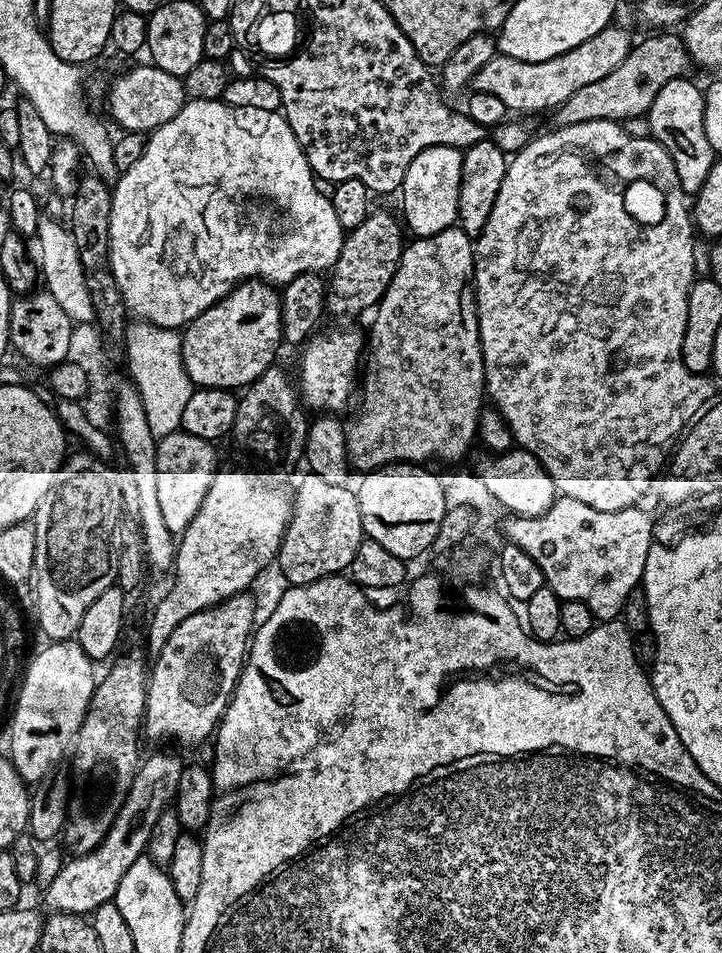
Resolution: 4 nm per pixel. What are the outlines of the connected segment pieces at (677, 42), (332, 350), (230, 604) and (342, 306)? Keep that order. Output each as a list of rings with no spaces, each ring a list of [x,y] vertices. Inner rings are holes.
[[[660,30],[648,34],[644,41],[633,43],[630,54],[622,58],[622,63],[606,74],[606,78],[598,78],[598,82],[590,82],[582,86],[575,94],[570,94],[566,102],[559,104],[554,110],[556,128],[574,126],[591,120],[615,120],[621,122],[630,118],[647,116],[654,98],[658,98],[658,90],[666,86],[666,82],[681,79],[690,68],[688,51],[683,39],[675,36],[675,31]]]
[[[328,332],[321,340],[316,339],[309,339],[303,345],[298,391],[309,409],[320,408],[316,410],[323,410],[328,414],[343,413],[343,408],[347,406],[348,399],[352,396],[352,387],[355,384],[357,387],[358,384],[358,373],[361,371],[362,357],[366,352],[365,333]]]
[[[251,591],[240,592],[237,596],[226,598],[221,604],[213,604],[211,608],[202,610],[198,614],[190,614],[182,621],[174,630],[174,634],[170,634],[170,638],[166,642],[166,646],[162,646],[162,654],[158,654],[156,660],[151,661],[150,675],[148,678],[148,693],[146,694],[146,706],[144,707],[144,723],[142,732],[145,737],[148,736],[152,740],[177,740],[180,744],[200,744],[204,739],[211,737],[213,733],[220,727],[221,720],[224,719],[224,712],[228,708],[229,702],[232,701],[232,695],[236,689],[236,684],[240,681],[240,674],[244,671],[244,662],[248,655],[250,641],[254,635],[254,629],[258,624],[258,616],[256,620],[256,600],[252,597]]]
[[[373,210],[357,228],[344,237],[344,245],[335,264],[330,269],[330,291],[326,296],[326,308],[336,316],[356,316],[359,312],[375,309],[390,286],[400,256],[406,247],[402,224],[388,212]],[[397,220],[397,221],[396,221]],[[400,228],[401,232],[400,233]],[[404,235],[404,236],[403,236]]]

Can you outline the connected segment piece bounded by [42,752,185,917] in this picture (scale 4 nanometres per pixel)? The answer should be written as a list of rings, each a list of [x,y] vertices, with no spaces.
[[[156,752],[153,756],[143,757],[134,774],[134,782],[130,782],[126,802],[122,802],[122,810],[118,810],[118,818],[114,818],[114,826],[110,826],[106,838],[94,850],[65,859],[54,882],[43,889],[44,904],[49,913],[65,912],[87,917],[98,906],[115,901],[122,874],[126,874],[126,870],[134,866],[137,858],[145,855],[150,830],[154,830],[158,814],[169,811],[170,805],[175,801],[178,778],[182,778],[184,766],[185,761],[179,760],[172,752]]]

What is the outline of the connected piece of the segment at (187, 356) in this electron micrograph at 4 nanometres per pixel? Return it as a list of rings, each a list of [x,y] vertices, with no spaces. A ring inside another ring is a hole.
[[[245,280],[237,283],[232,291],[228,292],[222,299],[214,306],[210,306],[202,314],[198,314],[198,318],[194,318],[183,329],[180,345],[182,346],[182,362],[186,366],[186,374],[192,379],[193,385],[196,388],[227,388],[229,390],[247,389],[249,384],[253,384],[265,370],[273,367],[276,356],[276,351],[282,348],[282,341],[284,335],[282,334],[282,310],[280,309],[280,292],[277,291],[273,285],[266,284],[262,280]]]

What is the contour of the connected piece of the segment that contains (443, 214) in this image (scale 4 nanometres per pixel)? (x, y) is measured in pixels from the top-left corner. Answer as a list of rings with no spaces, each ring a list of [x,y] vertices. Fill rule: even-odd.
[[[434,146],[422,150],[406,170],[402,185],[404,192],[403,223],[413,237],[433,236],[457,223],[458,190],[462,182],[463,151],[450,146]]]

